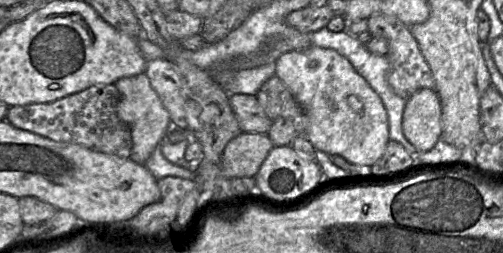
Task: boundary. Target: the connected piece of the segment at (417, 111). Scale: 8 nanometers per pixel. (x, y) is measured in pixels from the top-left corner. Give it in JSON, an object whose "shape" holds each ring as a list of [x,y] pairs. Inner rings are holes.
{"shape":[[[423,88],[407,99],[402,130],[418,153],[431,150],[441,138],[441,117],[441,104],[435,90]]]}

